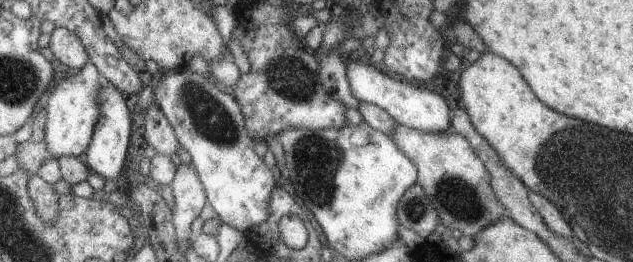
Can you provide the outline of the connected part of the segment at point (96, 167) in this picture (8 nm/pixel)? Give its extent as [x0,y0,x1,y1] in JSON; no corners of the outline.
[82,82,134,179]

